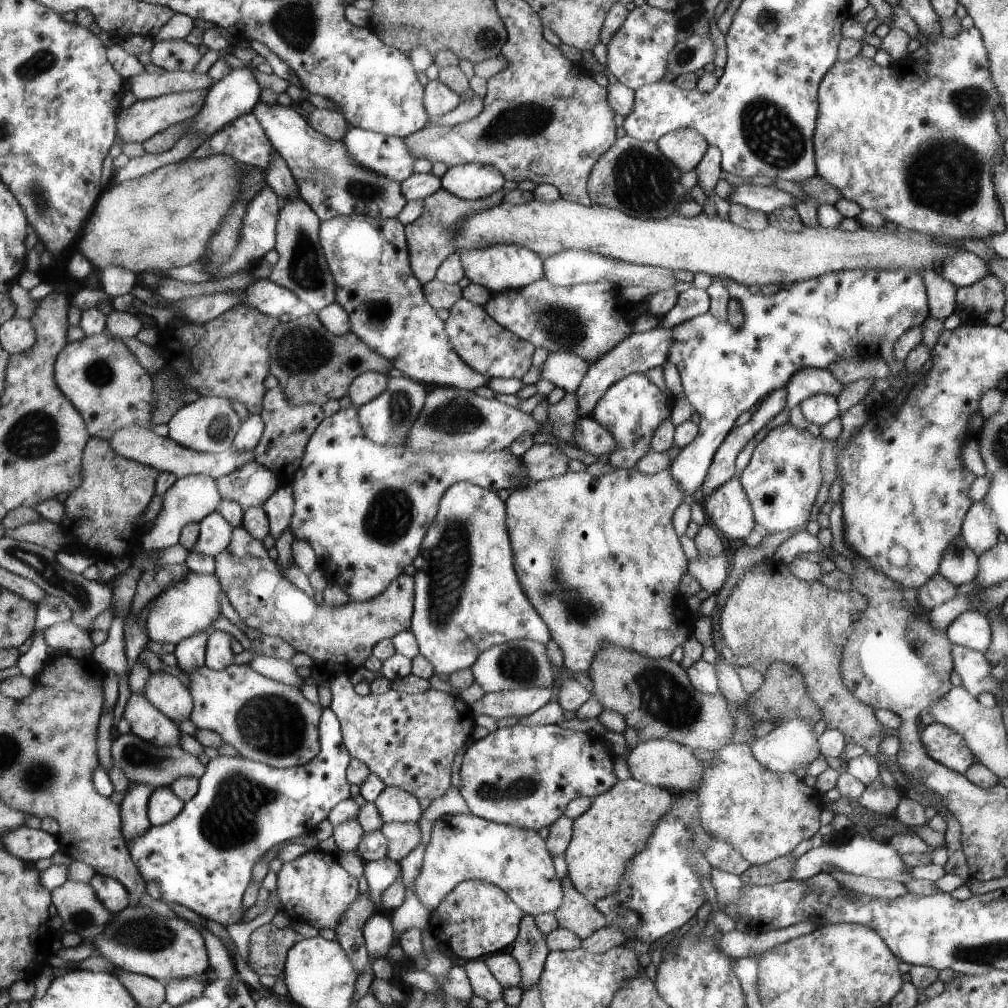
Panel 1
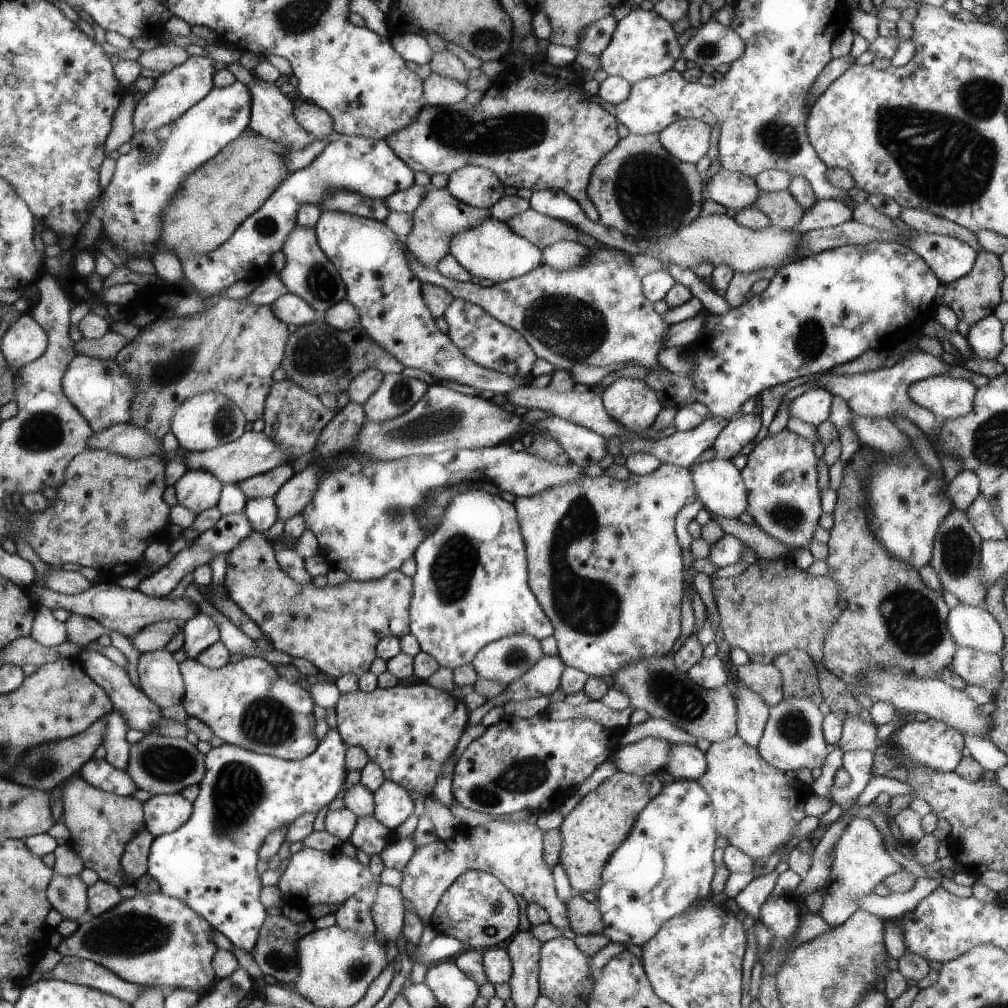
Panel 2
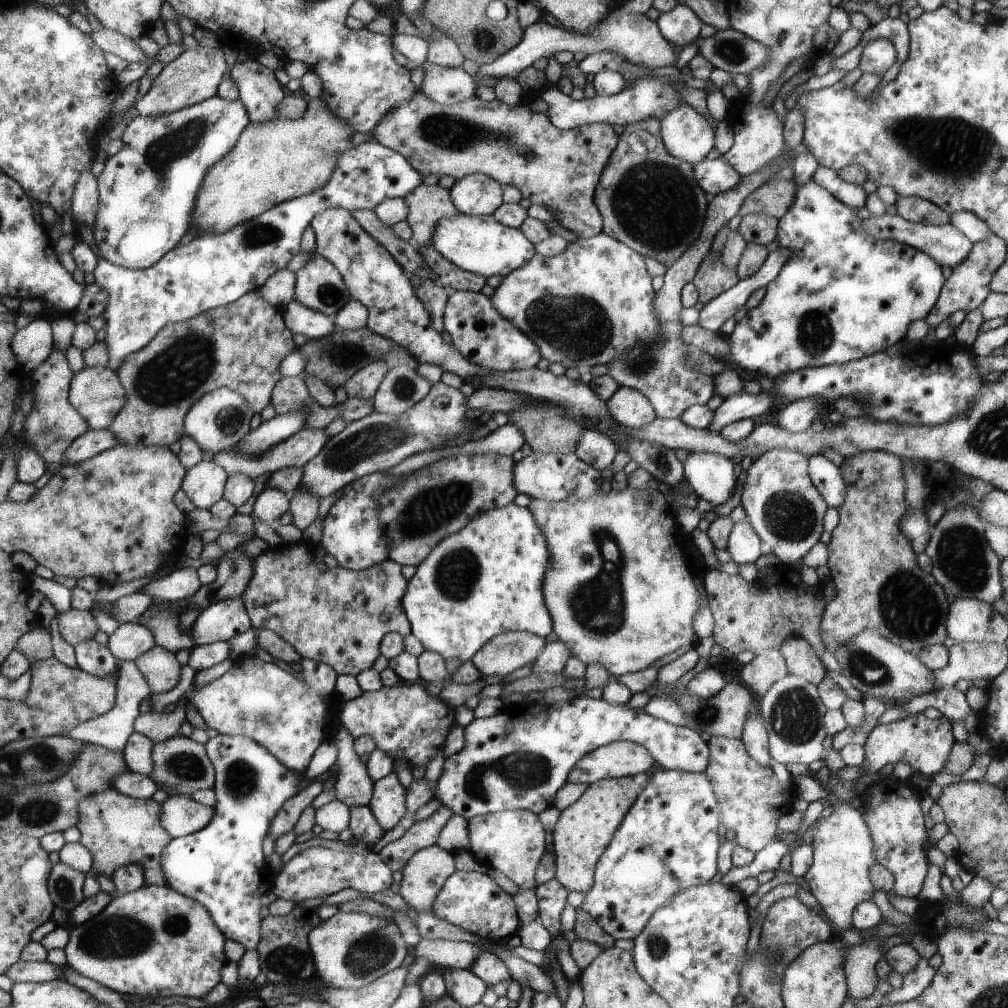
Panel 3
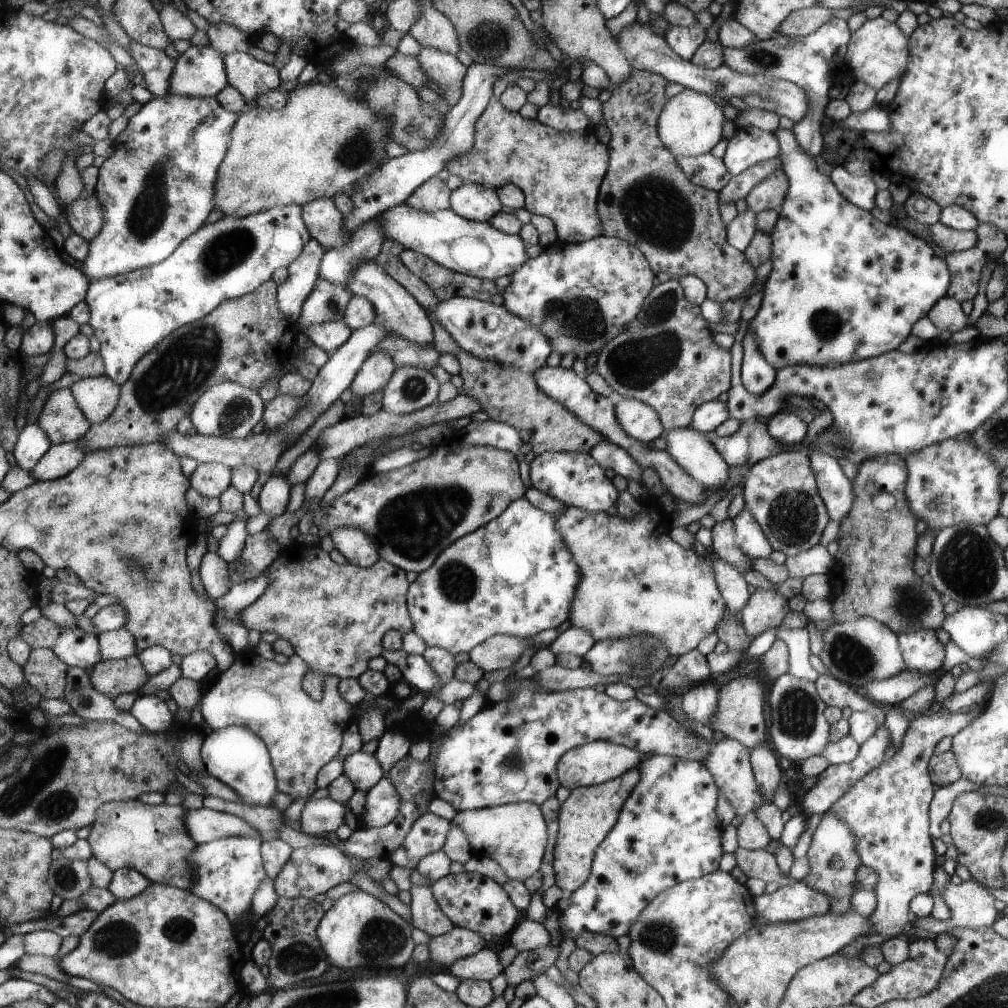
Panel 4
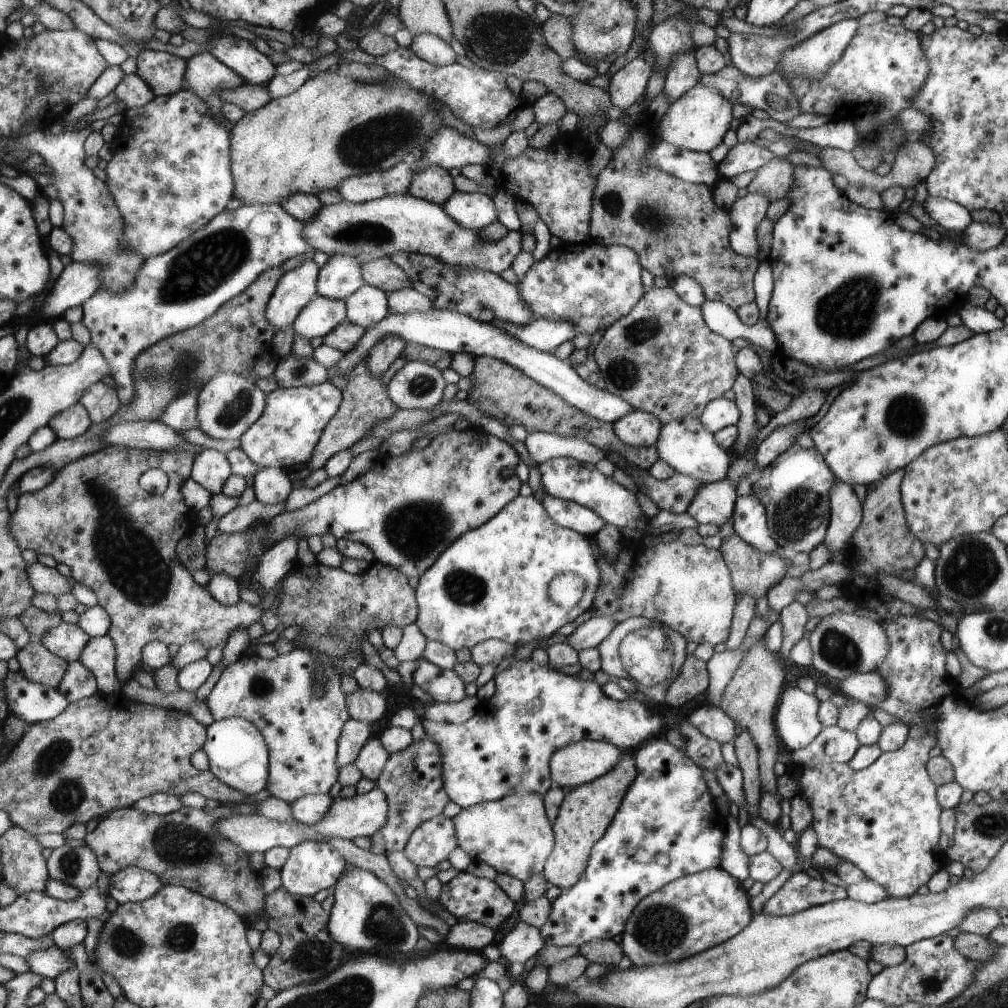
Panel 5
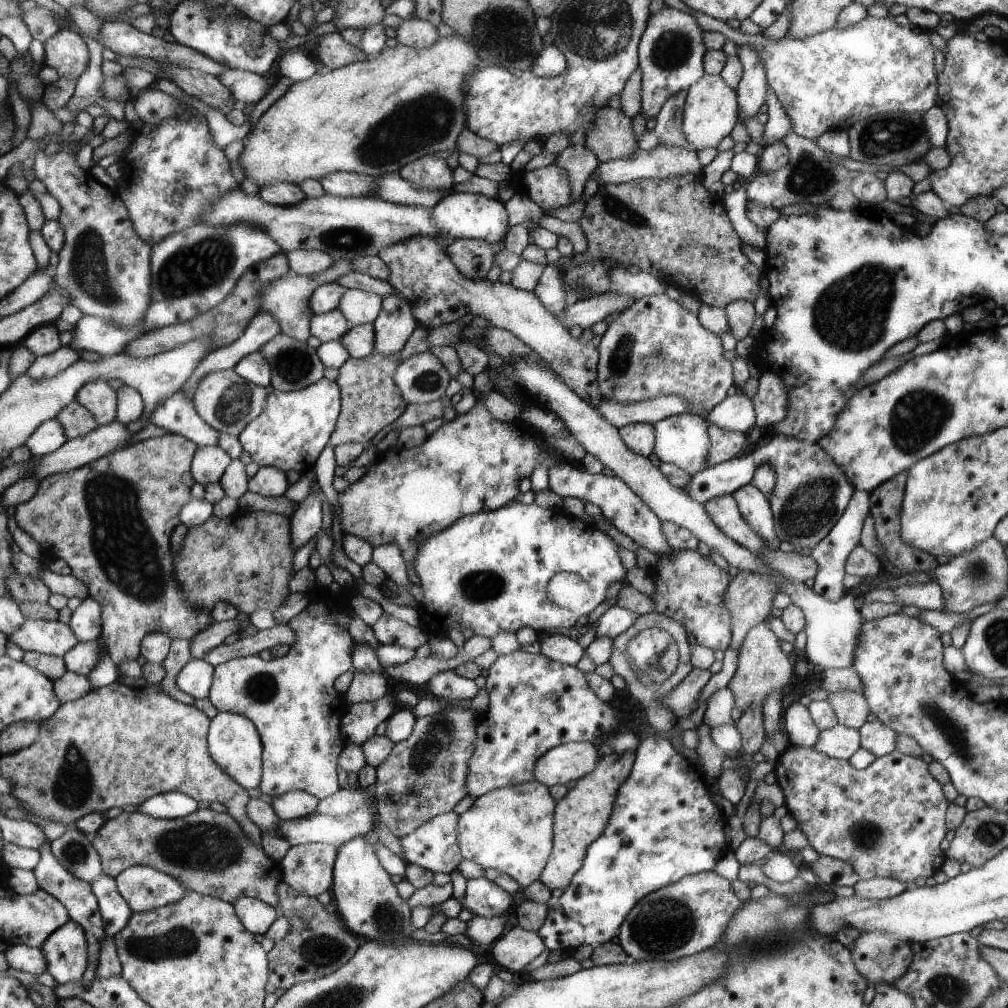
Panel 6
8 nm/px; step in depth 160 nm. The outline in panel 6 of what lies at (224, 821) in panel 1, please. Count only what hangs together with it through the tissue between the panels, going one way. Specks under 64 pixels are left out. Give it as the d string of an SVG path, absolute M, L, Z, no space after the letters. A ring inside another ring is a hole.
M229 711L219 712L212 718L208 741L213 760L224 771L246 789L260 788L264 777L264 742L260 730L250 718Z

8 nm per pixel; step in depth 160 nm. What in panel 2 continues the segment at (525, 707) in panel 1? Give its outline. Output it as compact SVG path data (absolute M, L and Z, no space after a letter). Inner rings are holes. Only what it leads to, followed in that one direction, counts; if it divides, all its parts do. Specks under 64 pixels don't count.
M543 655L527 672L512 680L502 690L504 700L529 700L538 696L549 696L560 686L560 674L564 664L558 656Z

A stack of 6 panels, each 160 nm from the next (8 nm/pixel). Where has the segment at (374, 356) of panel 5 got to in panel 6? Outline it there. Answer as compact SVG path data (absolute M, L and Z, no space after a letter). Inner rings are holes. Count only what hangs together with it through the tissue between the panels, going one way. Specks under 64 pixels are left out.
M398 296L384 299L384 308L374 322L375 352L393 356L405 348L413 332L420 325L414 313L415 307Z

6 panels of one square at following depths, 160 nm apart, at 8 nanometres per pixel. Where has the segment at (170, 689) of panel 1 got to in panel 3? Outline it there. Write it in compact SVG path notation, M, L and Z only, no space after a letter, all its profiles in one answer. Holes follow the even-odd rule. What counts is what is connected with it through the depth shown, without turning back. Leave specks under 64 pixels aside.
M156 645L143 654L137 661L137 667L147 678L153 694L171 691L181 679L181 662L172 651Z

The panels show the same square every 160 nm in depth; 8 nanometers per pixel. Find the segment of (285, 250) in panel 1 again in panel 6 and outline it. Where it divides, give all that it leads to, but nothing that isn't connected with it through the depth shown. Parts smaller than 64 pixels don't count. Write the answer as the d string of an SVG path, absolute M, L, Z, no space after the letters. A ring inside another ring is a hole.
M339 307L321 314L312 313L310 331L322 343L340 339L351 328L348 318Z

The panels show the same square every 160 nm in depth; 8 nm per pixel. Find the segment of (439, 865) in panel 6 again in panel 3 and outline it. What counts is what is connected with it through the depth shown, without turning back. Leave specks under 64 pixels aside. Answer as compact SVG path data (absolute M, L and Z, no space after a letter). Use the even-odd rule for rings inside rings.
M441 805L428 820L416 822L401 838L387 844L381 849L380 855L389 864L394 873L403 870L419 852L437 842L437 834L443 824L453 816L452 811Z

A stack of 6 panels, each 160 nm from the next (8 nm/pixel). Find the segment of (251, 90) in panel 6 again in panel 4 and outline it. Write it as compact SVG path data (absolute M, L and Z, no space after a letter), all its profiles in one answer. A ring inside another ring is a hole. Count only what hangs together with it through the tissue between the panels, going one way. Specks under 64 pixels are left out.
M192 46L177 59L170 84L172 95L216 97L230 82L225 53L208 46Z

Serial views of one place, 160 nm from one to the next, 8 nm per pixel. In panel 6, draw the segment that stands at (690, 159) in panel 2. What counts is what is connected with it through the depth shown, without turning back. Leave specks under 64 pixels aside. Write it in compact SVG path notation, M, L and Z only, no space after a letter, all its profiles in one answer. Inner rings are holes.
M704 73L699 81L689 85L684 98L681 130L685 140L695 151L704 148L715 148L738 121L739 103L736 91L727 86L719 75Z

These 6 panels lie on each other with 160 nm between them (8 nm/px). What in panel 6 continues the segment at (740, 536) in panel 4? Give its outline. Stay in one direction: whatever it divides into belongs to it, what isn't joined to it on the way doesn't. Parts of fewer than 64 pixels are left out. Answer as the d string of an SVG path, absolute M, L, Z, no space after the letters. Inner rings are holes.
M751 482L732 492L743 520L762 537L770 550L778 548L780 540L776 535L768 497Z

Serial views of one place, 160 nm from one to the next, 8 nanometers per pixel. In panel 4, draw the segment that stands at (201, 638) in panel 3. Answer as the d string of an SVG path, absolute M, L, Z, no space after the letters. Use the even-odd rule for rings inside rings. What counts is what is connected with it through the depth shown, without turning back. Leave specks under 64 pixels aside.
M265 573L252 581L243 581L231 587L227 594L214 599L218 604L216 626L232 644L235 654L249 651L249 629L242 623L242 612L268 588L269 576Z

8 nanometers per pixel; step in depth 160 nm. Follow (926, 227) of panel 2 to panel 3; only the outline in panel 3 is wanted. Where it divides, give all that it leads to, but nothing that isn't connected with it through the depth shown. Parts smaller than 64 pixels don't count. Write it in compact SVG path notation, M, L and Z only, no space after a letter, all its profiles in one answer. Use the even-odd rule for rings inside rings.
M897 197L895 210L900 218L911 223L923 225L947 225L950 216L939 207L919 197Z

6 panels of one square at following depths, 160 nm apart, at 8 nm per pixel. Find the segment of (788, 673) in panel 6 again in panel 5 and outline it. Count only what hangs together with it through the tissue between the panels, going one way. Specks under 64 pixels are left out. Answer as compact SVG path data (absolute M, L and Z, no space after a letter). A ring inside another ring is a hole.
M759 639L753 646L750 646L743 655L739 666L733 671L733 676L725 685L719 707L725 714L732 718L732 721L743 731L747 731L758 752L758 775L763 791L770 793L783 792L782 781L773 773L775 756L778 756L777 738L773 730L773 710L780 698L779 692L783 690L783 676L785 670L773 654L769 654Z

